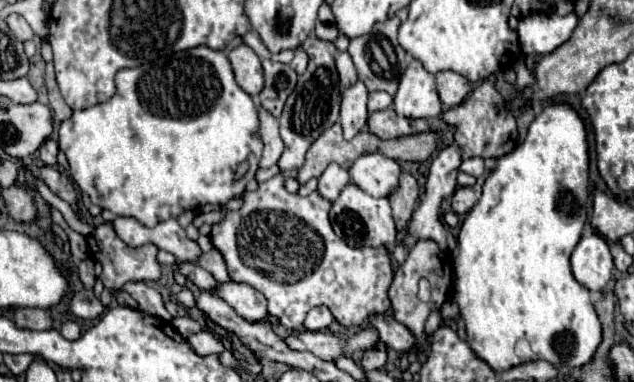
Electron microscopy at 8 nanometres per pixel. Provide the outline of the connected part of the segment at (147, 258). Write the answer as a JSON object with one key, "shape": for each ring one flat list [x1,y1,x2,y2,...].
{"shape":[[104,223,96,227,96,231,88,237,90,253,94,259,100,261,102,265,102,275,100,281,104,283,106,289,120,289,128,281,156,281,160,279,160,265,156,259,158,247,156,245,142,245,142,247,128,247,112,229,110,223]]}

